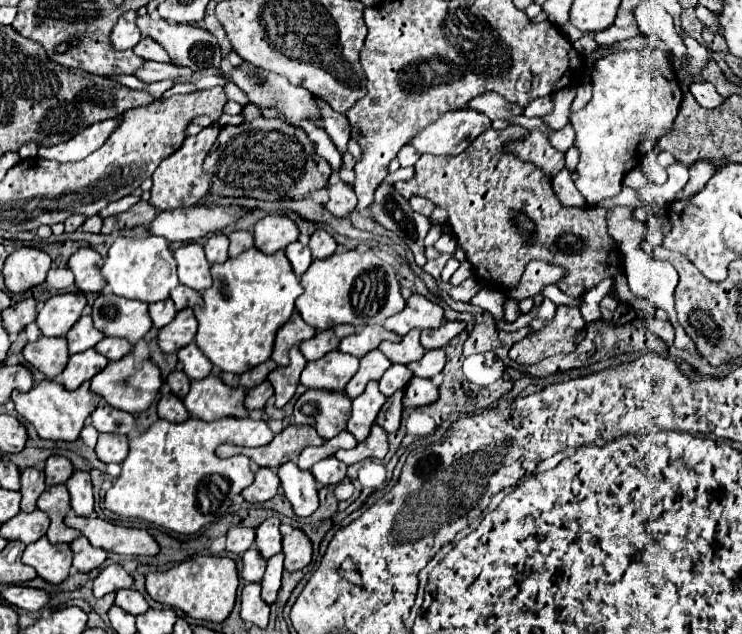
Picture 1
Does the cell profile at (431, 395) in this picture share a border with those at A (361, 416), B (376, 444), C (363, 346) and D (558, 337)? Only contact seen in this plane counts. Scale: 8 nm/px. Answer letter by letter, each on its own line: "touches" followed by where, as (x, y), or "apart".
A: apart
B: apart
C: apart
D: apart

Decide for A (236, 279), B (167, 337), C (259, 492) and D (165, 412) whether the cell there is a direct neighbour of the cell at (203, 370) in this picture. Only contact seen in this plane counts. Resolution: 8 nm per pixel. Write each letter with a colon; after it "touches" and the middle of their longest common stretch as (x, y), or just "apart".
A: touches (204, 354)
B: touches (184, 346)
C: apart
D: apart

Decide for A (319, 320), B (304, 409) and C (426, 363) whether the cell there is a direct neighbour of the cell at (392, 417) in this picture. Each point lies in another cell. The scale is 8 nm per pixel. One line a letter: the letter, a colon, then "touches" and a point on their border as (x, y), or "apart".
A: apart
B: apart
C: apart

